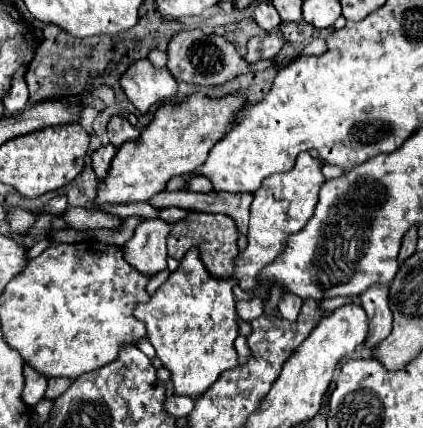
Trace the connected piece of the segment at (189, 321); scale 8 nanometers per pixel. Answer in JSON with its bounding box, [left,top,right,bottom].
[135,248,239,398]

